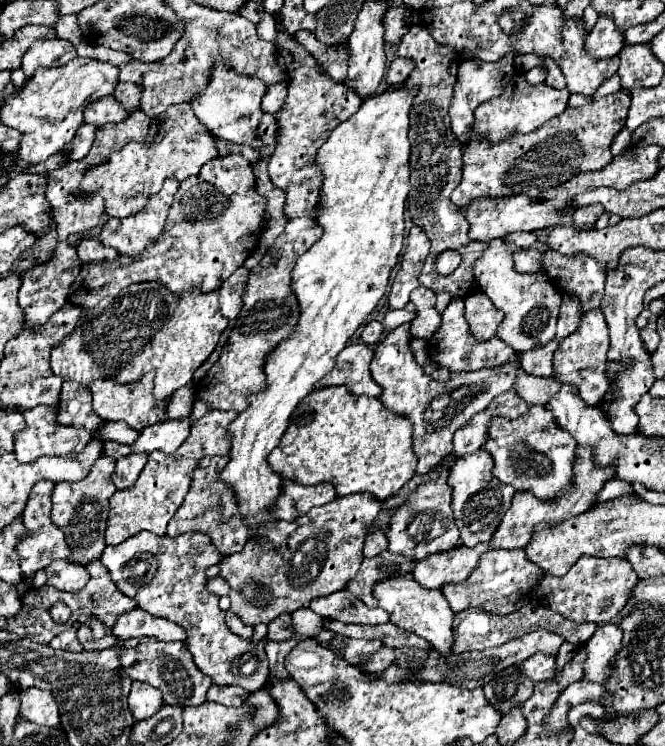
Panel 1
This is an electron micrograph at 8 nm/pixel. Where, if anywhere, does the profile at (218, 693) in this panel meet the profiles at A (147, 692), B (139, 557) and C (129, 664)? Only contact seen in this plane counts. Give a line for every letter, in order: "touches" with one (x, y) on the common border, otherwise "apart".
A: apart
B: touches (232, 685)
C: touches (207, 691)

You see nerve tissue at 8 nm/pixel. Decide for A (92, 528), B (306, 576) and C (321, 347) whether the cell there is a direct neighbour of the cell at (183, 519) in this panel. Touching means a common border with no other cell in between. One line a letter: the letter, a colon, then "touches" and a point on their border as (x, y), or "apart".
A: apart
B: touches (237, 552)
C: touches (233, 497)

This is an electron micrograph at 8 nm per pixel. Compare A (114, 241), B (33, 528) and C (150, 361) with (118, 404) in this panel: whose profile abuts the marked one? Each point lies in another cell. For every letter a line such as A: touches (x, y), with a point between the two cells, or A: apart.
A: apart
B: apart
C: touches (132, 382)

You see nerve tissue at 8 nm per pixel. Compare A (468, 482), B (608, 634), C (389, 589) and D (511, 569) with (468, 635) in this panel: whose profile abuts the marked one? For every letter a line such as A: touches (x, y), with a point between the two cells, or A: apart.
A: apart
B: touches (589, 637)
C: touches (452, 634)
D: touches (495, 613)

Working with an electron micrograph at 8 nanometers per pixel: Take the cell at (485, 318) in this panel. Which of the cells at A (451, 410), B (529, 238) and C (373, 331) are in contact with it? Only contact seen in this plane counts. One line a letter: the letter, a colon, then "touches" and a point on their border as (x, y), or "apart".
A: apart
B: apart
C: apart

